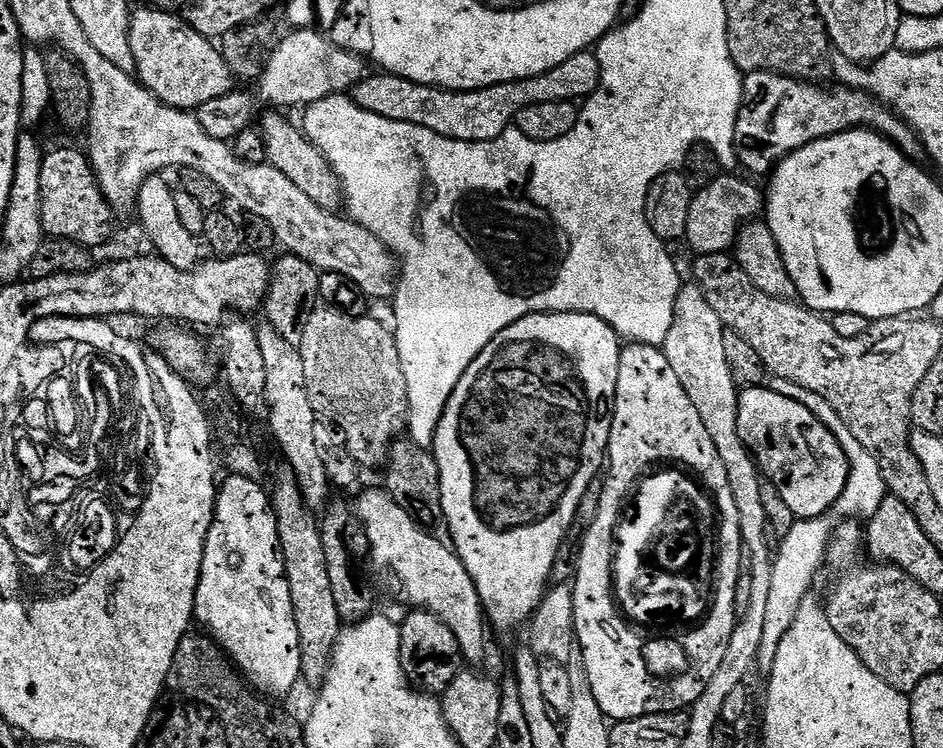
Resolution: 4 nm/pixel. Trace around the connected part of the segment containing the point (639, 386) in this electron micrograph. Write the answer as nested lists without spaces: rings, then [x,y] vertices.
[[[628,342],[620,349],[616,403],[612,405],[612,429],[603,482],[598,514],[588,532],[591,536],[612,536],[612,540],[608,540],[608,548],[604,548],[604,556],[600,556],[600,572],[576,572],[571,585],[574,594],[574,622],[596,624],[594,630],[600,630],[600,634],[576,634],[584,659],[594,656],[598,650],[604,650],[604,644],[600,644],[600,640],[720,640],[720,650],[680,650],[680,660],[666,660],[666,664],[662,660],[642,658],[585,660],[590,687],[597,698],[598,706],[612,722],[643,716],[662,716],[665,712],[691,709],[710,682],[710,678],[714,678],[714,670],[718,670],[722,663],[726,646],[730,646],[730,634],[734,634],[737,621],[734,592],[738,578],[710,578],[710,584],[678,584],[678,576],[642,576],[640,550],[644,550],[656,526],[666,528],[662,532],[668,532],[668,540],[682,544],[698,544],[698,548],[666,544],[666,566],[670,568],[678,568],[678,562],[742,562],[742,545],[738,508],[734,506],[734,490],[730,490],[726,466],[722,458],[718,458],[718,449],[714,447],[698,410],[694,410],[694,402],[690,402],[682,382],[678,382],[678,374],[674,374],[674,369],[665,358],[663,347]]]

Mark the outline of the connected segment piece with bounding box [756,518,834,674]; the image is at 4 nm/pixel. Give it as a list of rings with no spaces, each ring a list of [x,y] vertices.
[[[797,519],[792,527],[779,541],[780,553],[775,553],[772,562],[772,577],[770,578],[770,599],[766,602],[766,623],[762,633],[762,646],[758,646],[756,668],[761,673],[771,672],[774,666],[774,654],[778,654],[778,642],[786,638],[786,630],[794,626],[794,618],[798,614],[798,606],[804,597],[813,591],[812,583],[816,575],[826,564],[826,553],[830,537],[834,531],[833,525],[824,520]]]

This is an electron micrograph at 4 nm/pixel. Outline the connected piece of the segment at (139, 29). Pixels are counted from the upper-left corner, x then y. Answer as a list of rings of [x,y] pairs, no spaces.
[[[155,7],[136,8],[130,22],[130,54],[134,54],[137,80],[162,104],[171,108],[195,110],[214,98],[224,96],[234,88],[234,77],[226,66],[219,47],[209,37],[198,34],[179,16],[161,12]]]

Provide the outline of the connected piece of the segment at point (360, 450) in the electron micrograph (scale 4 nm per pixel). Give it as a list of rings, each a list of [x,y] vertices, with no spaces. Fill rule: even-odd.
[[[318,306],[304,323],[298,347],[302,366],[306,370],[306,394],[310,394],[310,406],[314,406],[317,417],[335,426],[338,432],[340,427],[339,435],[344,446],[350,450],[350,454],[354,454],[361,469],[383,469],[387,465],[392,443],[408,427],[406,374],[402,374],[402,358],[398,358],[393,329],[375,320],[372,314],[349,316],[335,306]]]

